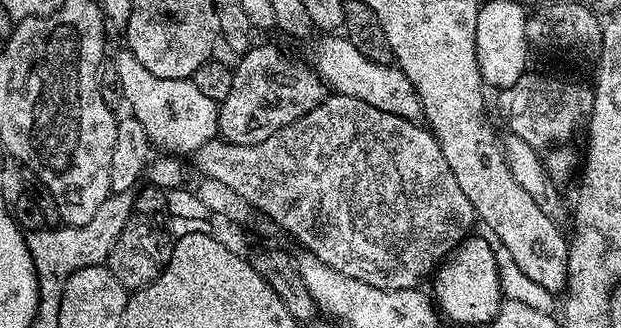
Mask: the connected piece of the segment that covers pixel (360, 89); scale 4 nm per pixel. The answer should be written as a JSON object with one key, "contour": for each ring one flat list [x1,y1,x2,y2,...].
{"contour":[[344,36,319,38,322,39,314,46,312,66,333,93,356,96,356,100,364,100,364,104,372,104,372,108,380,108,380,112,392,112,392,116,411,120,423,117,422,105,414,86,397,65,368,60,360,52,356,52,356,48]]}

